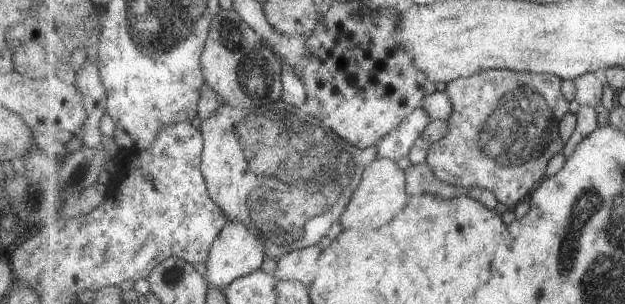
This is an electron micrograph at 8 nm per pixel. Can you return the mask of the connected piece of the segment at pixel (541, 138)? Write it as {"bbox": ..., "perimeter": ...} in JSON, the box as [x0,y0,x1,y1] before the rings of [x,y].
{"bbox":[426,70,569,210],"perimeter":[[[485,70],[481,73],[469,76],[468,78],[457,78],[451,83],[448,83],[445,91],[449,98],[451,98],[454,110],[451,117],[447,120],[450,128],[448,134],[442,137],[439,141],[429,145],[429,150],[426,156],[427,163],[433,168],[436,176],[444,182],[449,182],[454,186],[465,186],[468,188],[480,187],[493,191],[496,193],[499,202],[506,205],[509,210],[515,209],[522,200],[527,199],[527,195],[539,186],[539,183],[546,178],[545,171],[547,165],[555,155],[564,149],[566,143],[560,134],[560,123],[569,113],[569,101],[563,97],[561,93],[561,77],[553,74],[542,74],[533,72],[520,72],[519,70]]]}

